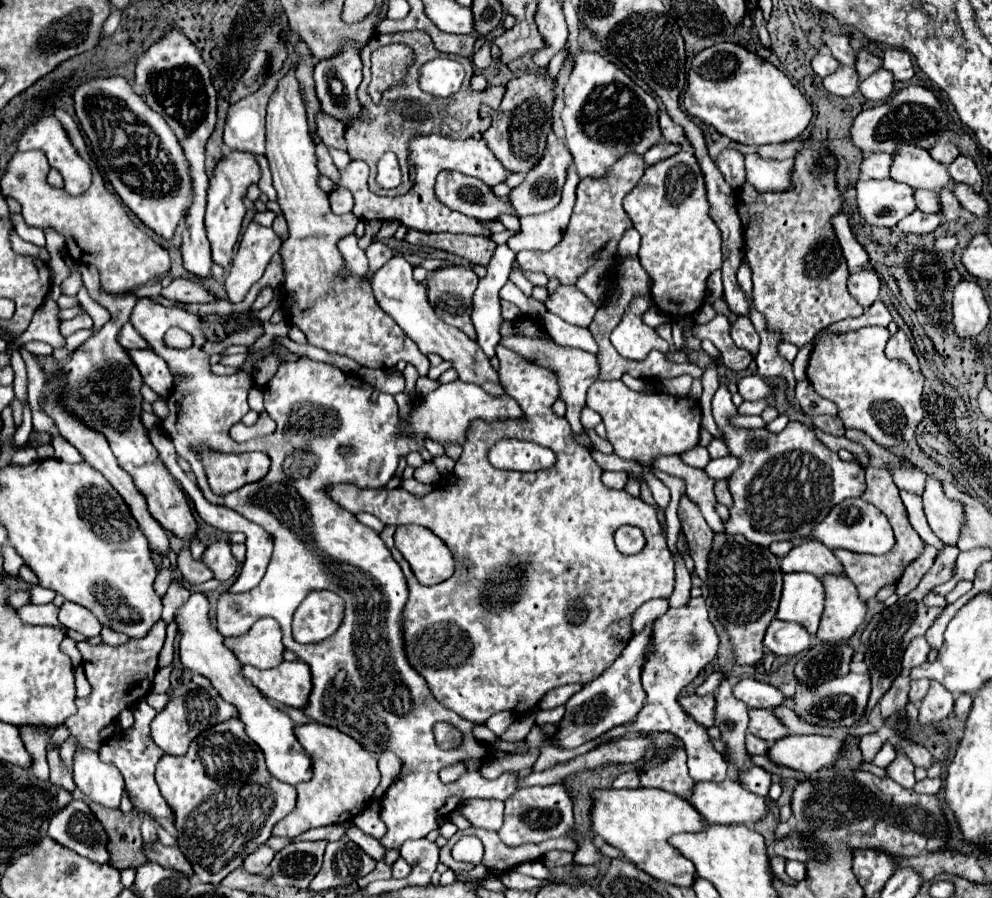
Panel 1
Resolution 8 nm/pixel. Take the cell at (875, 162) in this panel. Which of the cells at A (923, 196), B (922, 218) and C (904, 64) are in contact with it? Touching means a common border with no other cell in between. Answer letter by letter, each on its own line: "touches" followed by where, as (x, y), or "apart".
A: apart
B: apart
C: apart

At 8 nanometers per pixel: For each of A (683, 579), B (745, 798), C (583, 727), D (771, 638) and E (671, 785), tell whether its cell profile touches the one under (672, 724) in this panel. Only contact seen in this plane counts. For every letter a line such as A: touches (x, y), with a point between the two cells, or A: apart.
A: touches (681, 604)
B: touches (711, 780)
C: touches (639, 710)
D: apart
E: touches (686, 762)

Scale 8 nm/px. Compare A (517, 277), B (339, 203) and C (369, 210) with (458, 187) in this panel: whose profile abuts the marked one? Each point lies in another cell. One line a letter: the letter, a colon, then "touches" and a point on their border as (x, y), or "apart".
A: apart
B: apart
C: touches (447, 205)

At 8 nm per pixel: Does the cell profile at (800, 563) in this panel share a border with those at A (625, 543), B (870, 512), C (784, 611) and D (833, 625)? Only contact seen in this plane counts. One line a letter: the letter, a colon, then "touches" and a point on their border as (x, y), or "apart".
A: apart
B: touches (822, 543)
C: touches (804, 571)
D: touches (833, 573)

